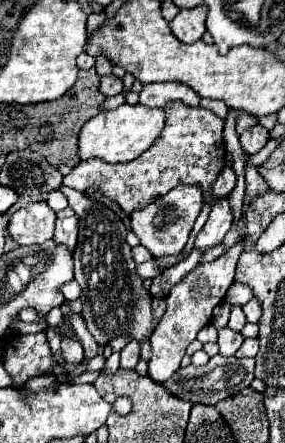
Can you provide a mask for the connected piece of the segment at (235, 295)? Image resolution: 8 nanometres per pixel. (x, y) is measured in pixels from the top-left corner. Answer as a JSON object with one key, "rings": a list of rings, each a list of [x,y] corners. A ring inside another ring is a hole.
{"rings":[[[232,284],[228,288],[228,294],[226,294],[226,302],[228,304],[236,304],[236,306],[242,306],[244,302],[248,302],[252,298],[252,288],[244,286],[244,284]]]}

